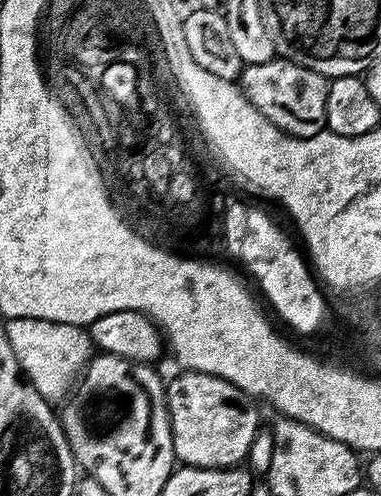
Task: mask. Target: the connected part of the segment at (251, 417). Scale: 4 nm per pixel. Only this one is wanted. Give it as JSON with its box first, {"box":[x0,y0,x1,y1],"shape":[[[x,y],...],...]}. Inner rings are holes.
{"box":[165,370,258,469],"shape":[[[183,370],[174,380],[165,384],[166,408],[170,414],[170,429],[174,458],[179,464],[187,467],[203,467],[204,469],[220,469],[221,467],[239,466],[249,456],[252,441],[257,437],[258,411],[255,400],[240,390],[236,385],[224,381],[215,375],[199,371]]]}

